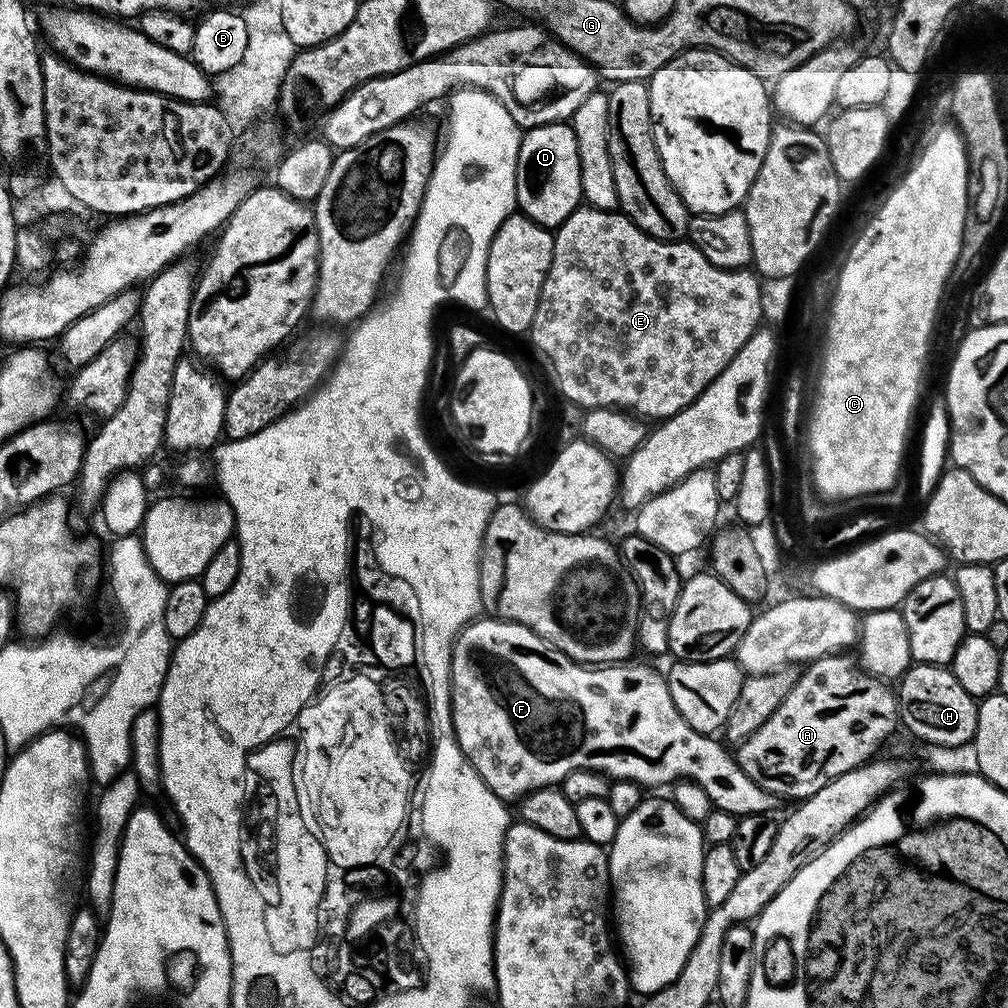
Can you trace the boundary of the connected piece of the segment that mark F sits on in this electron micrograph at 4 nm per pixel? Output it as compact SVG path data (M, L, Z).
M477 618L467 624L452 641L452 702L450 705L452 716L450 716L450 723L454 726L458 746L465 758L474 766L476 773L486 782L486 786L490 786L493 794L505 802L519 801L521 796L530 794L534 790L559 786L570 774L574 774L574 770L590 770L602 773L603 776L608 777L609 781L629 780L645 789L656 788L659 784L672 786L677 781L692 781L706 792L713 809L729 812L737 818L771 813L773 811L771 808L778 804L778 797L762 790L762 786L758 786L758 782L749 778L740 768L739 759L733 753L731 756L716 741L716 738L699 733L698 730L694 730L692 726L687 724L686 718L678 712L677 706L674 706L674 699L668 689L667 679L661 673L659 676L654 669L636 663L625 662L607 666L575 664L566 654L562 654L562 650L550 646L538 634L534 634L534 630L530 630L526 626L511 624L509 620Z

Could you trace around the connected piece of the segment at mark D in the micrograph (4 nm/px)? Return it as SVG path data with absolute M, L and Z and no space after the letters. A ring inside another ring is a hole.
M571 123L544 124L527 129L520 137L520 149L516 159L517 209L542 227L555 230L566 222L566 218L570 218L575 208L581 207L583 198L582 170L578 162L578 138L574 138Z

